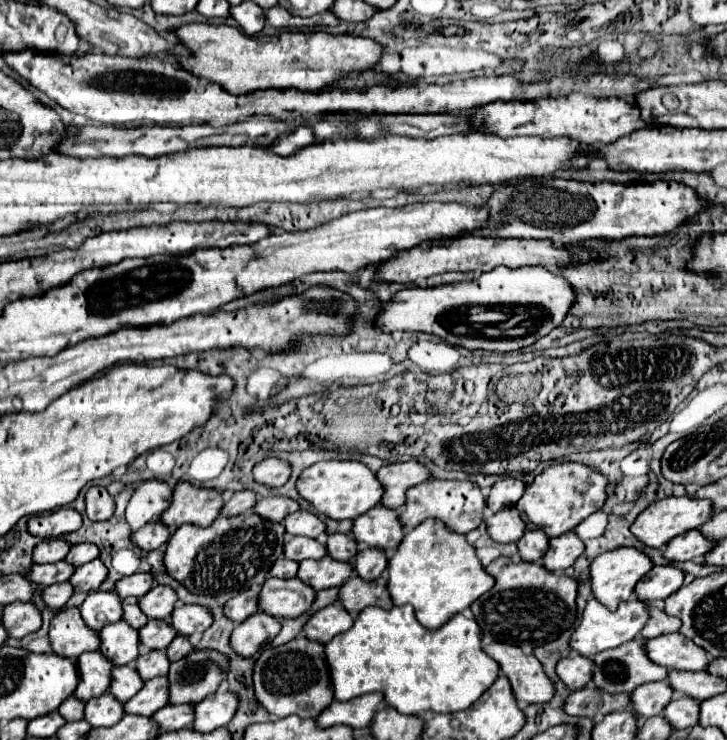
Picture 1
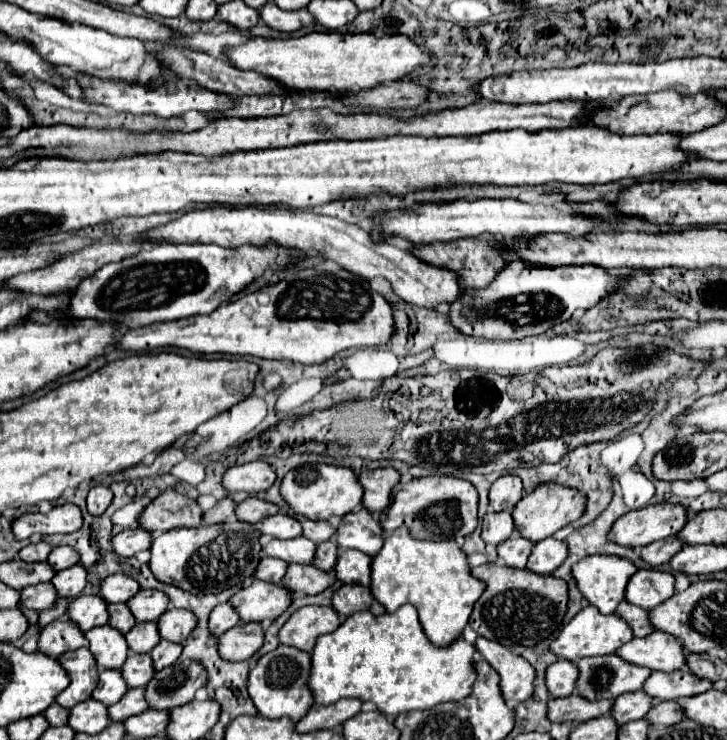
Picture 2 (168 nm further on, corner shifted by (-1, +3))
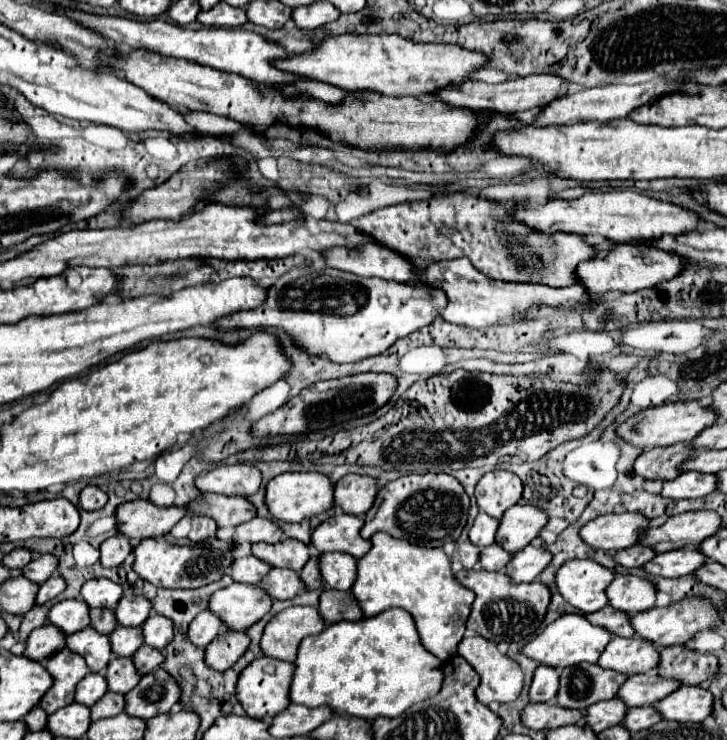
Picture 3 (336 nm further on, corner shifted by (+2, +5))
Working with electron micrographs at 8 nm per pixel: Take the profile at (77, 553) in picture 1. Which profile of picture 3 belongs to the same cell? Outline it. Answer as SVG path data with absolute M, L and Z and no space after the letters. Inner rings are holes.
M36 556L22 568L22 576L32 580L34 584L44 584L54 572L56 572L54 556Z

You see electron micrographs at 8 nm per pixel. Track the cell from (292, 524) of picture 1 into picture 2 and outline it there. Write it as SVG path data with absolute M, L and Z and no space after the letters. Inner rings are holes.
M275 514L265 518L259 524L259 530L263 536L273 536L273 538L295 538L303 534L303 526L289 514Z

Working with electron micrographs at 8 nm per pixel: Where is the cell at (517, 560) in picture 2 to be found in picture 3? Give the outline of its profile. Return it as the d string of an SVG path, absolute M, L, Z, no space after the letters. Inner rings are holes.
M492 544L488 548L482 548L480 552L480 568L488 570L488 572L502 572L502 568L508 564L508 560L512 558L512 554L508 554L504 548L500 548L498 544Z

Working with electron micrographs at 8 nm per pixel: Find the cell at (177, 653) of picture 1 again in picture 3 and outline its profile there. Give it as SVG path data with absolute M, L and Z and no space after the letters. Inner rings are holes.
M142 644L142 648L138 648L138 652L132 656L132 662L138 674L146 676L162 664L162 652L156 648L146 648L146 644Z

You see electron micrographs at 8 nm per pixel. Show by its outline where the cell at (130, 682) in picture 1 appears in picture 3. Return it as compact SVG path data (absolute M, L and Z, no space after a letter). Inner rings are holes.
M88 674L84 676L78 686L76 686L76 694L74 694L74 702L78 704L86 704L92 706L94 702L100 700L100 696L106 694L106 680L100 674Z

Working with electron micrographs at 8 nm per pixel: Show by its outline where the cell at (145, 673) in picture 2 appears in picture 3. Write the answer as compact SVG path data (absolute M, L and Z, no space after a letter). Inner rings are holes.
M112 658L106 670L106 684L110 692L126 694L134 684L138 684L140 676L134 672L134 664L130 664L130 658Z

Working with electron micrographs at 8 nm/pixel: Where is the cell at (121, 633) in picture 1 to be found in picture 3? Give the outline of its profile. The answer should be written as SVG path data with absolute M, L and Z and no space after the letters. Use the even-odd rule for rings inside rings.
M84 628L80 632L66 636L66 648L70 652L80 654L86 660L86 666L90 672L104 670L112 658L108 636L102 636L92 628Z

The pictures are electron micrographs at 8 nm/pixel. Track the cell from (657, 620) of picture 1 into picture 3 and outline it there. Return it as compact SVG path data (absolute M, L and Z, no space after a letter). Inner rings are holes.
M604 606L602 610L598 610L598 612L594 612L594 614L588 614L586 618L588 618L590 624L600 626L600 628L606 628L606 630L612 632L614 636L624 636L624 638L634 636L634 630L630 628L628 616L626 616L624 612L618 612L616 608Z

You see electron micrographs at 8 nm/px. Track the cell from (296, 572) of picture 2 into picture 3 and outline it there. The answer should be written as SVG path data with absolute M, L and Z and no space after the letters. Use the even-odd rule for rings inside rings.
M272 568L258 584L272 600L290 600L294 598L302 588L298 584L298 574L296 572L286 572L286 568Z

